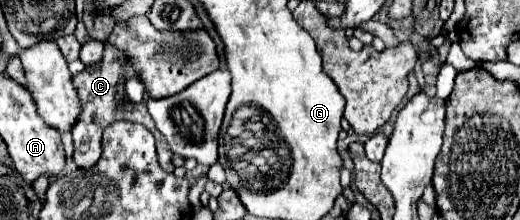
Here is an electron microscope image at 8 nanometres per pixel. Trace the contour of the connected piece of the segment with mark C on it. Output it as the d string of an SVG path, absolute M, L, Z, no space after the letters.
M105 39L105 51L103 51L103 59L101 65L89 65L85 67L85 71L81 71L79 75L73 75L73 85L77 89L79 101L81 101L81 117L77 121L77 125L73 125L71 133L73 133L73 141L75 141L75 153L73 153L73 161L77 167L81 169L89 169L93 167L99 157L101 157L101 131L117 121L117 119L127 119L127 121L137 121L143 123L157 141L157 157L159 157L159 165L173 173L173 165L171 165L171 151L165 143L165 139L161 139L161 135L157 133L151 115L147 113L145 101L149 99L149 93L143 93L143 101L141 103L129 103L129 109L121 107L121 97L125 97L125 81L129 77L135 77L141 81L137 69L133 69L133 61L129 61L129 57L125 57L125 53L121 53L121 49L117 49L115 45L109 45L109 39Z

